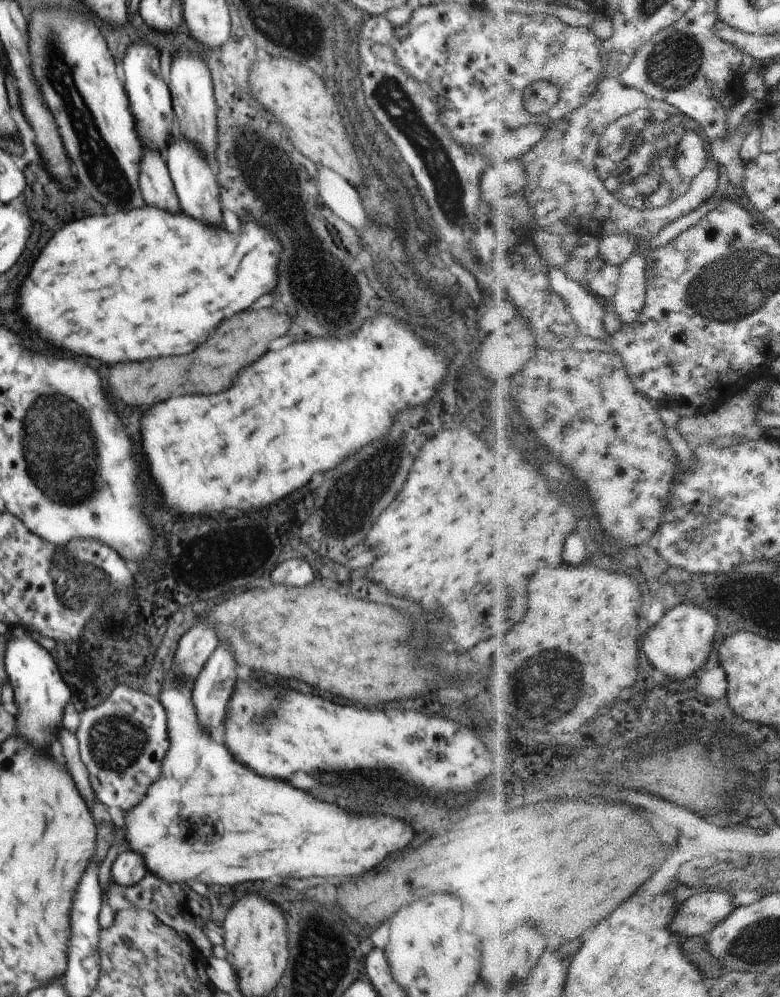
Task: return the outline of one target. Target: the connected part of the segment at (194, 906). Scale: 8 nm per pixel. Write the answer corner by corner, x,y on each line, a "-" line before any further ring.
148,872
142,880
131,887
118,886
111,882
109,888
104,891
106,902
114,910
129,908
146,909
152,911
158,920
173,928
178,934
185,938
196,950
209,958
212,956
212,942
206,937
201,926
207,926
210,922
210,903
208,899
201,898
187,883
165,883
158,877

